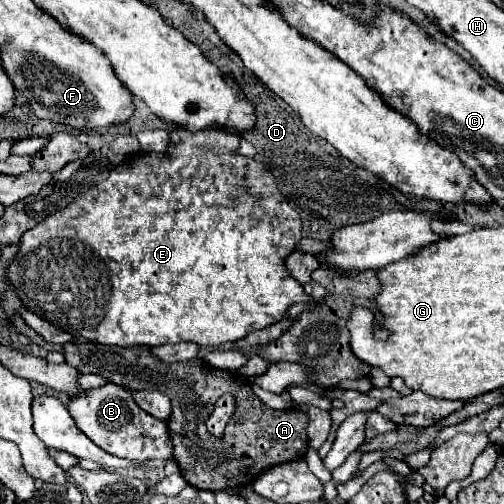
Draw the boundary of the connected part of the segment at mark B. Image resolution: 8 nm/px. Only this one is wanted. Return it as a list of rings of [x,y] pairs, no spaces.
[[[107,384],[97,390],[87,390],[81,396],[73,398],[69,402],[69,414],[73,416],[77,428],[93,440],[99,448],[105,452],[125,458],[125,460],[167,460],[173,456],[173,444],[169,436],[167,422],[161,422],[149,414],[145,414],[131,394],[117,386],[117,384]]]

